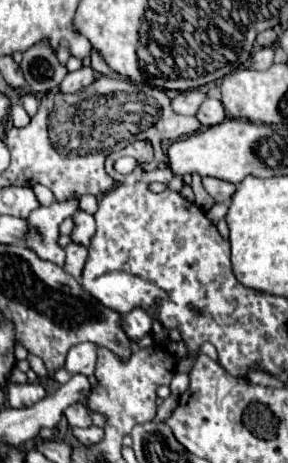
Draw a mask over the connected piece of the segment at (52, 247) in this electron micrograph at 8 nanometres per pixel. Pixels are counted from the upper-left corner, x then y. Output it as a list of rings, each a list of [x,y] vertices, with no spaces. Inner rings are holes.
[[[70,199],[66,203],[54,201],[48,207],[38,207],[26,219],[30,229],[24,237],[28,249],[32,249],[40,259],[52,261],[56,265],[64,265],[64,249],[58,245],[60,223],[66,217],[72,217],[78,211],[78,199]]]

